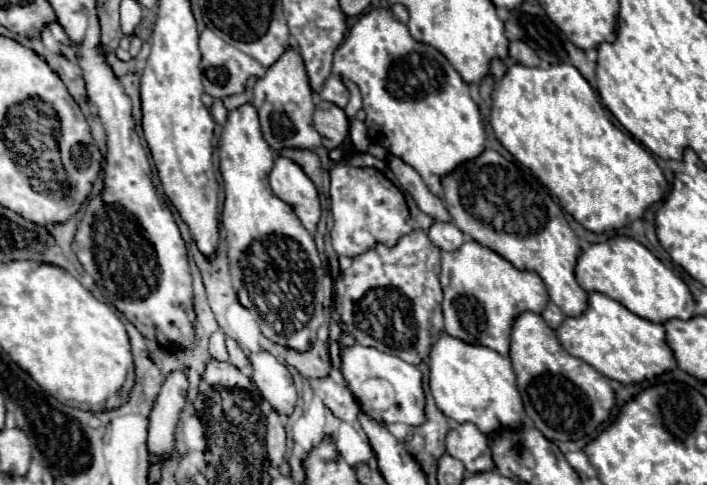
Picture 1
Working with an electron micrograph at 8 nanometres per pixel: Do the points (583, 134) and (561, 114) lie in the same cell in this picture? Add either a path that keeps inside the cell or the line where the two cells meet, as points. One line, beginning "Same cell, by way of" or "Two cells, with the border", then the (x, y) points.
Same cell, by way of (561, 115)

